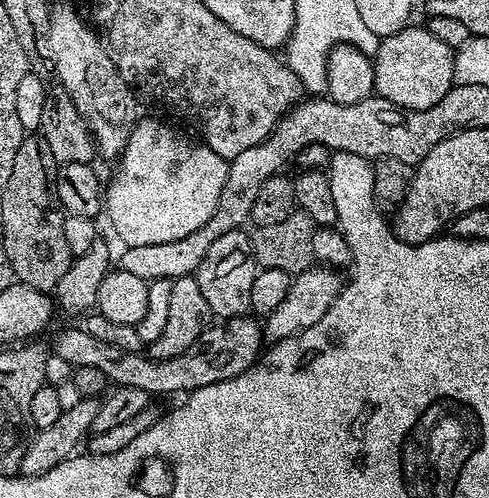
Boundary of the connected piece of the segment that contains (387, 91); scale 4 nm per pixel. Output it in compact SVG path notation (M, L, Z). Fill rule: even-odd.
M408 25L401 31L382 38L377 45L377 54L372 58L376 94L385 102L394 103L396 107L402 107L408 111L431 109L431 105L439 105L439 101L443 101L443 97L447 97L447 93L455 86L453 82L454 54L454 48L439 41L439 37L435 37L435 33L431 33L425 25L421 27Z

